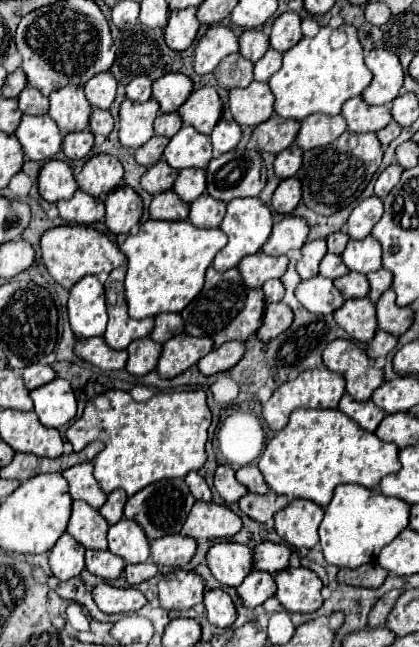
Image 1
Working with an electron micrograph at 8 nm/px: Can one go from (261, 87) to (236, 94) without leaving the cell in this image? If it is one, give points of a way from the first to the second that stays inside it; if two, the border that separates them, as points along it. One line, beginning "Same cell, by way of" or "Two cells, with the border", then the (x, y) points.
Same cell, by way of (248, 91)

